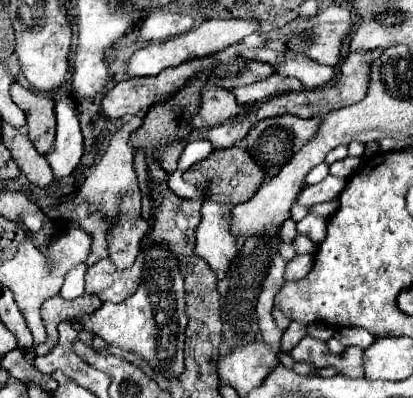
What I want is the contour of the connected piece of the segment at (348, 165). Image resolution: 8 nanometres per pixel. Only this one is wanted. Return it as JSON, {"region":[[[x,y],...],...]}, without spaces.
{"region":[[[346,157],[344,161],[338,161],[338,163],[334,163],[334,165],[330,167],[330,175],[336,175],[336,177],[344,177],[344,179],[348,179],[350,175],[354,175],[356,167],[358,167],[356,159],[354,159],[354,157]]]}

